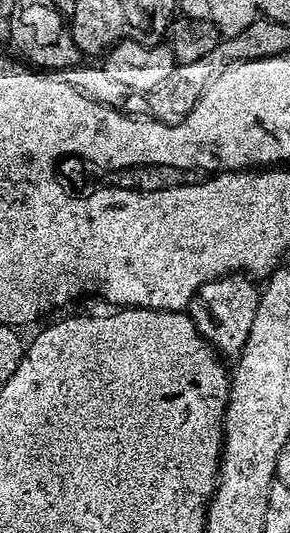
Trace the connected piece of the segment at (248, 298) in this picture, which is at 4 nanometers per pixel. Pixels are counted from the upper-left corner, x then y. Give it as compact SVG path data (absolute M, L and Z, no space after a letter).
M229 274L220 276L216 280L206 282L194 294L194 298L188 303L186 309L196 328L208 340L208 343L216 349L221 357L239 357L241 350L246 346L246 338L250 338L250 325L254 323L254 314L258 314L258 302L260 301L261 289L256 288L257 281L244 274Z

